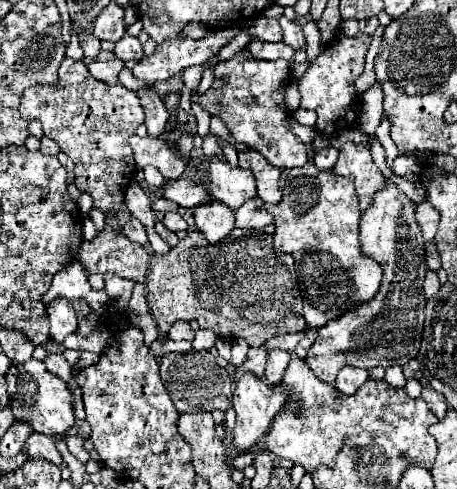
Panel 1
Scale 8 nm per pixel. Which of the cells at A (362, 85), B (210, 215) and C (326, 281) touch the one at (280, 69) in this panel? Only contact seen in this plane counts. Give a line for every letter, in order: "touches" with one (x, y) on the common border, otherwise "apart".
A: apart
B: apart
C: touches (296, 166)

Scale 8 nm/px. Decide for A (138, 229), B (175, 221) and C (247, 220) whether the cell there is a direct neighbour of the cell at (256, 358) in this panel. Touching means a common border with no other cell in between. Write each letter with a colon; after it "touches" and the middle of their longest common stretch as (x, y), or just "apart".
A: apart
B: apart
C: apart

